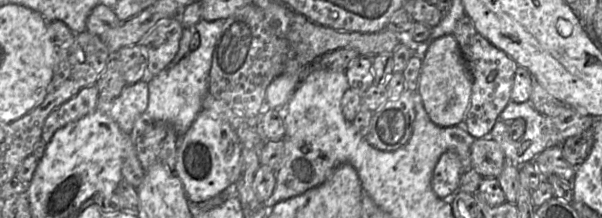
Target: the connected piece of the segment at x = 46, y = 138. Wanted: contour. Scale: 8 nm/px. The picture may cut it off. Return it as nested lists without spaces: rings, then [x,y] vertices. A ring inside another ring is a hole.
[[[91,85],[81,89],[76,96],[54,109],[45,120],[42,141],[48,144],[58,129],[94,112],[98,97],[97,86]]]

